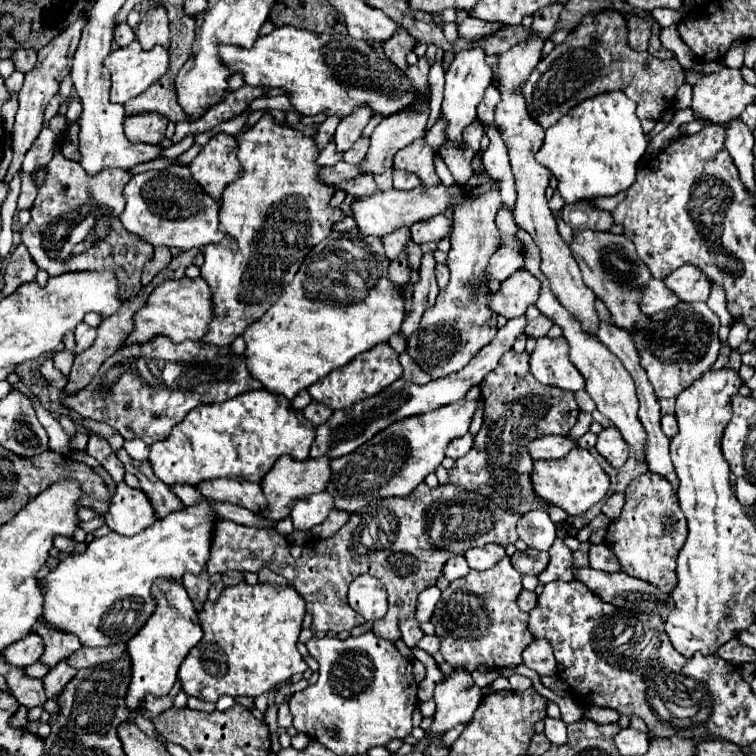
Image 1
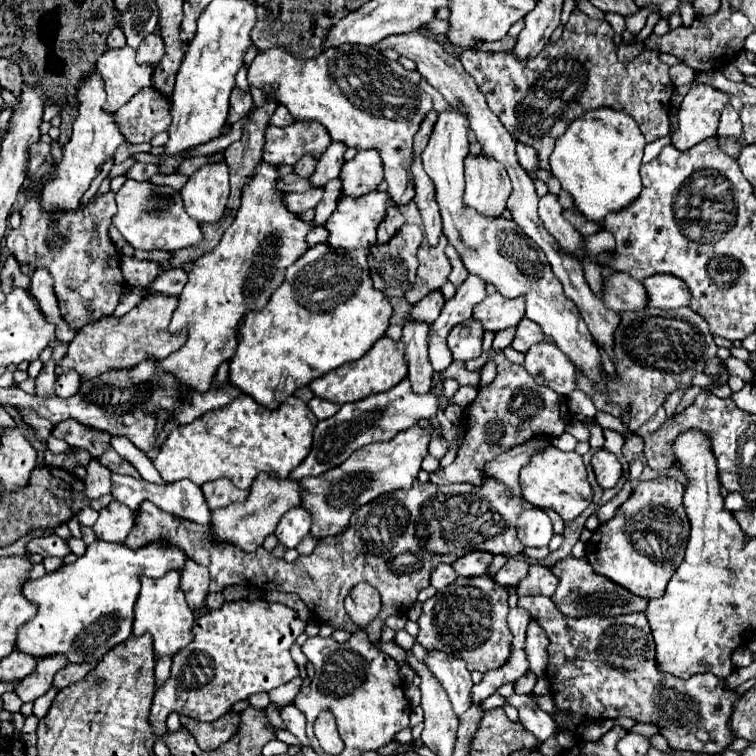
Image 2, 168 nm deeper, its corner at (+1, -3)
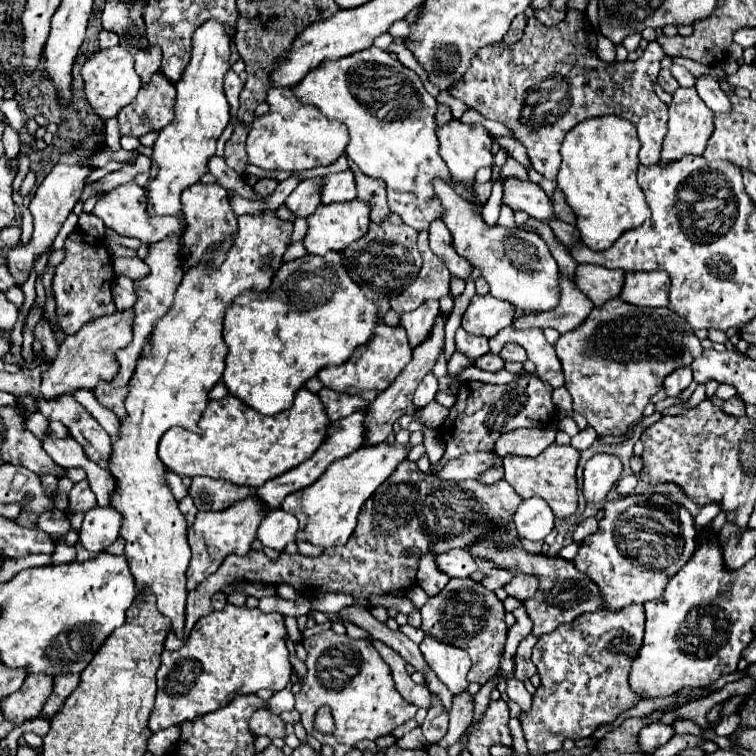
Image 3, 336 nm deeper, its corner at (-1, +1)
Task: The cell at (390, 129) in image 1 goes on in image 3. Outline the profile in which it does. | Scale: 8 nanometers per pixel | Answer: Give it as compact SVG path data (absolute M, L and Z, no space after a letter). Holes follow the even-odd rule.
M351 168L345 172L329 174L325 178L325 186L323 186L323 194L321 194L323 204L347 202L347 200L355 200L355 198L357 198L357 182L355 182L355 174Z

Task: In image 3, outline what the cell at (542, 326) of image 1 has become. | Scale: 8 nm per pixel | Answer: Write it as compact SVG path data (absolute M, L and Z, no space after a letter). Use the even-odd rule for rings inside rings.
M505 344L505 348L501 350L499 356L503 360L509 360L509 362L525 362L527 360L525 348L521 348L519 344Z

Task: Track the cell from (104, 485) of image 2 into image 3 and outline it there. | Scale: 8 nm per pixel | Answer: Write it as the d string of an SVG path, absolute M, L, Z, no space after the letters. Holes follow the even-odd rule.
M81 480L73 486L73 490L69 492L69 506L71 510L81 510L81 512L87 512L95 506L95 496L93 496L93 490L89 488L89 482L87 480Z

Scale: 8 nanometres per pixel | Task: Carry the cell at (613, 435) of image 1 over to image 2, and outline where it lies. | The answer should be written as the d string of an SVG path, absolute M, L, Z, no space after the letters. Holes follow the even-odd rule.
M601 448L593 454L591 458L591 466L595 470L595 476L597 476L597 484L603 488L603 490L609 490L613 488L621 474L623 474L623 468L621 468L621 462L615 454L611 454L609 450Z

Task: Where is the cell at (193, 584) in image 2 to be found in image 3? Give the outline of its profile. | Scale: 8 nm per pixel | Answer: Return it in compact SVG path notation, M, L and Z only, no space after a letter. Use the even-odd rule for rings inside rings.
M253 494L245 500L239 500L237 504L231 504L229 508L225 508L221 512L199 512L187 532L191 554L193 554L191 564L187 568L187 588L195 590L209 574L213 574L219 568L219 564L225 556L229 556L229 554L245 556L251 550L251 544L255 542L255 536L257 536L257 528L267 512L269 512L269 508L265 508L263 500L257 494Z

